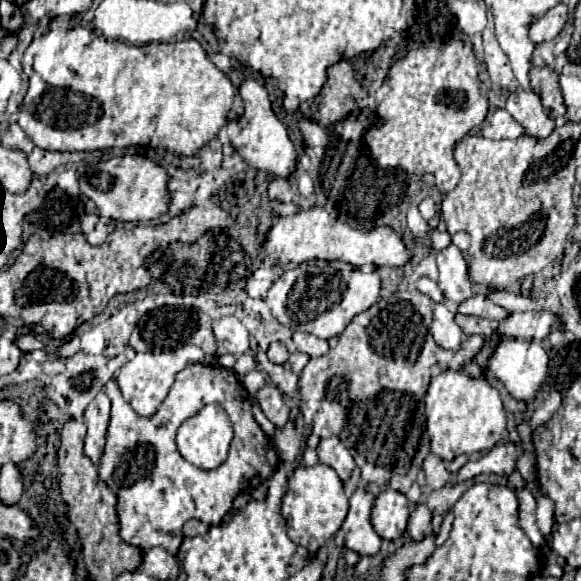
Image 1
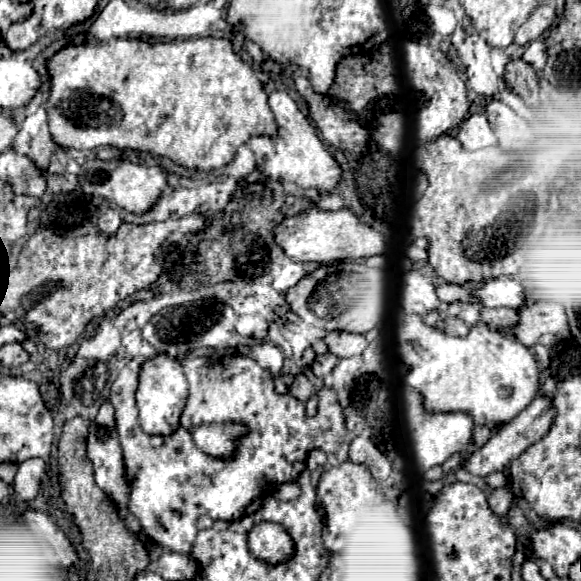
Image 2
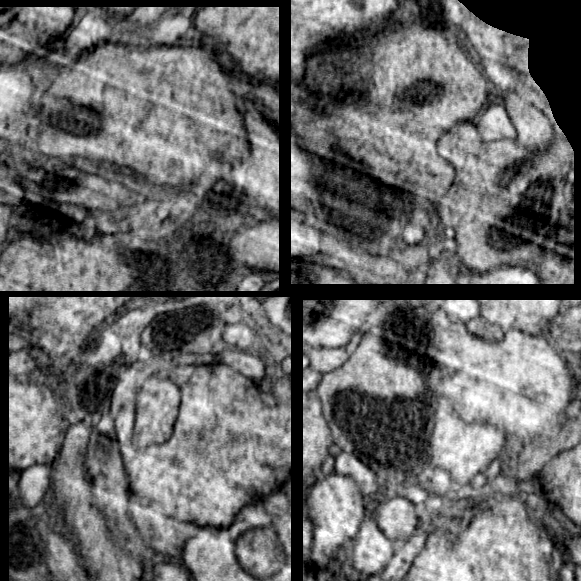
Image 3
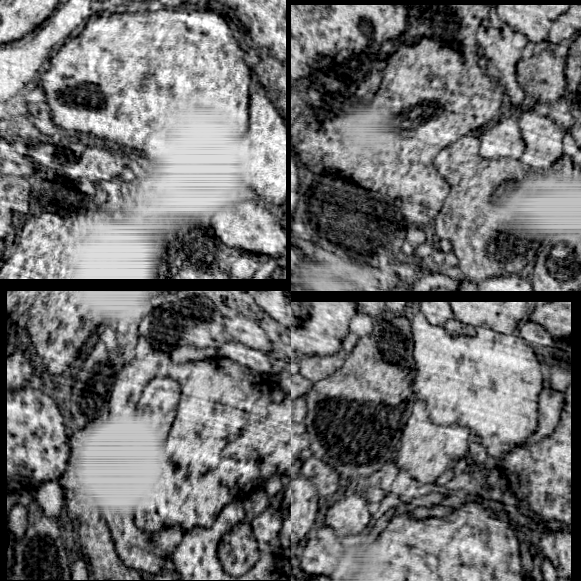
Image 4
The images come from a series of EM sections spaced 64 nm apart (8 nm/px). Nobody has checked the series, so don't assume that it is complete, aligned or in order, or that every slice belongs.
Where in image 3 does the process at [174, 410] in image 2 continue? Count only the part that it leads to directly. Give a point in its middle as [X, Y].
[157, 409]

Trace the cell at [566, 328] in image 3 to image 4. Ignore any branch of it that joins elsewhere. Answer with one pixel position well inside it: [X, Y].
[566, 316]

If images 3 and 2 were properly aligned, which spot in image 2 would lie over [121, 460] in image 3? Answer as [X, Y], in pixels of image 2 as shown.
[123, 453]

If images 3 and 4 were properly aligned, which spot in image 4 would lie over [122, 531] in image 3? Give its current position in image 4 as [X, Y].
[126, 541]

